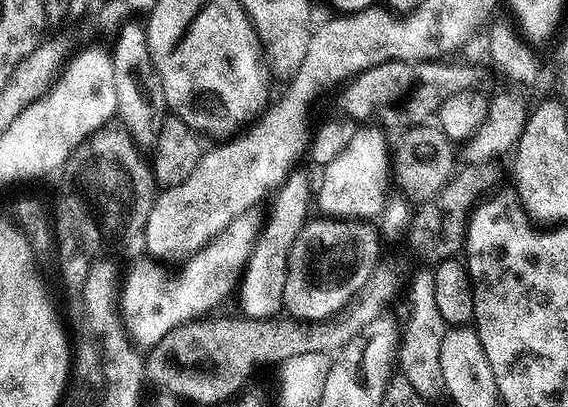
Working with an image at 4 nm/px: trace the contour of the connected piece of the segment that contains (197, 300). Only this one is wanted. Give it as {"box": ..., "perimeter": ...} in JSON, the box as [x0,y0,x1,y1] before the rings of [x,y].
{"box":[118,243,227,350],"perimeter":[[[210,243],[191,255],[187,262],[174,274],[166,270],[160,270],[159,263],[146,263],[146,260],[131,263],[131,268],[125,278],[123,275],[120,291],[118,294],[118,309],[124,330],[128,339],[140,350],[149,350],[154,347],[168,332],[187,322],[196,321],[207,317],[210,310],[221,307],[227,300],[222,296],[216,296],[216,248]]]}

